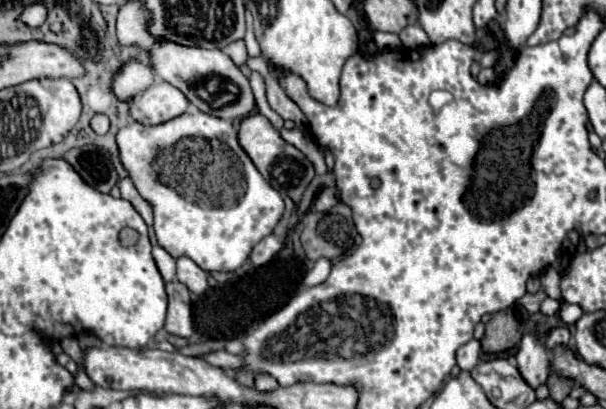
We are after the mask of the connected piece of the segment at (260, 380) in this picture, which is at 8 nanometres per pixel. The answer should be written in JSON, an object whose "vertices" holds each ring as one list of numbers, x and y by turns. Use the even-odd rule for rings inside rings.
{"vertices":[[257,373,257,375,255,375,255,387,257,387,259,391,271,391,271,389,277,389,279,385,269,373]]}

